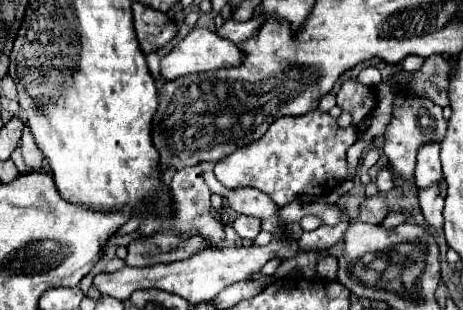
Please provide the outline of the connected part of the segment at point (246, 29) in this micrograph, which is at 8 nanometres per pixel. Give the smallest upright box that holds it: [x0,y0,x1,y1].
[215,16,263,44]

